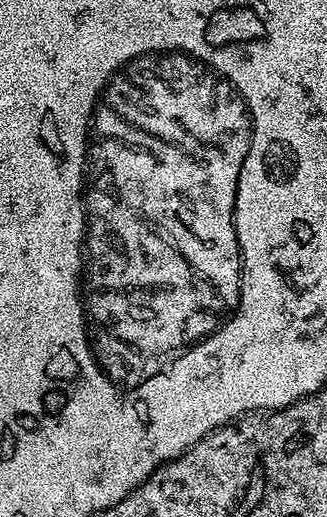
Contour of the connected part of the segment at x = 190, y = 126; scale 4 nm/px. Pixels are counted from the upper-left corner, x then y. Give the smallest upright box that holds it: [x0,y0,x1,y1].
[82,48,258,136]

